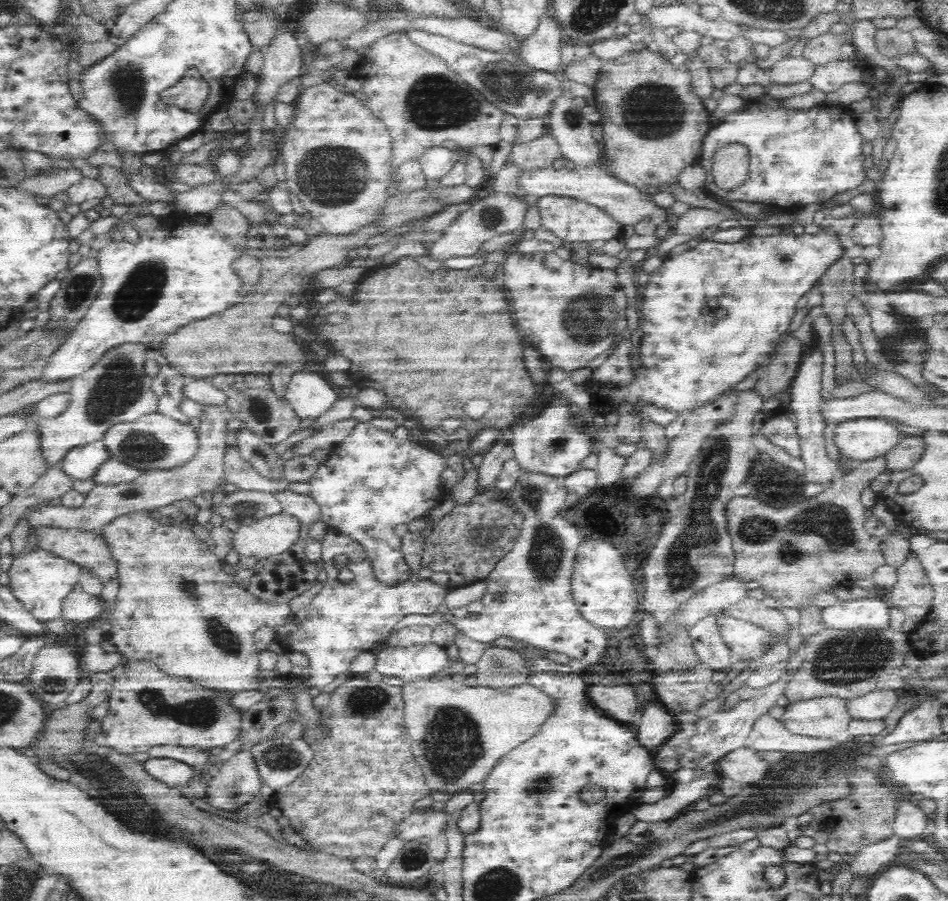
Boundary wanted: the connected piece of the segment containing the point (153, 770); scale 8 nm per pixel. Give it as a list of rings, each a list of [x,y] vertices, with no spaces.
[[[150,758],[144,763],[150,776],[172,788],[186,788],[194,779],[194,767],[170,758]]]

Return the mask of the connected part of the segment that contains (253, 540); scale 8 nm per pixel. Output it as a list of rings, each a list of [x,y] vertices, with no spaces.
[[[281,510],[240,527],[233,545],[242,557],[266,559],[293,548],[300,540],[300,528],[302,524],[298,517]]]

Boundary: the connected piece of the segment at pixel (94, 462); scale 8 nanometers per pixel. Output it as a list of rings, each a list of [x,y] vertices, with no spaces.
[[[97,440],[81,447],[72,447],[61,460],[64,474],[79,486],[87,486],[87,481],[109,456],[102,441]]]

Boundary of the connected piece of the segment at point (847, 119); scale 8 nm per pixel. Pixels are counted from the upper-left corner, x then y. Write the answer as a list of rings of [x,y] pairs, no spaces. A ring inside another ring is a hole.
[[[778,100],[750,101],[740,113],[723,116],[720,125],[711,129],[704,140],[700,165],[704,167],[706,175],[705,189],[715,197],[730,203],[744,201],[748,203],[763,203],[778,206],[808,206],[808,204],[823,204],[837,194],[857,189],[864,184],[862,144],[864,139],[857,128],[857,114],[846,105],[822,106],[808,111],[782,110]],[[741,144],[749,152],[749,172],[746,182],[735,190],[721,190],[715,184],[712,168],[718,152],[724,146]]]

